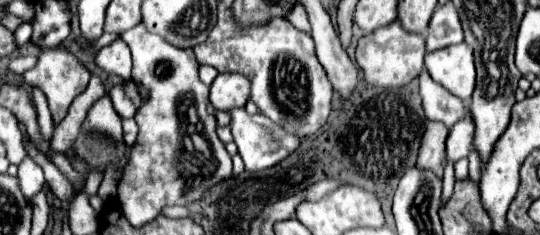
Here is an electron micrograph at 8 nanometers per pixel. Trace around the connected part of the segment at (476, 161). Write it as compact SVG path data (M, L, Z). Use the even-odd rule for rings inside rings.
M472 150L470 154L468 154L468 160L470 160L470 178L472 178L472 182L480 182L480 156L478 156L478 152L476 150Z

